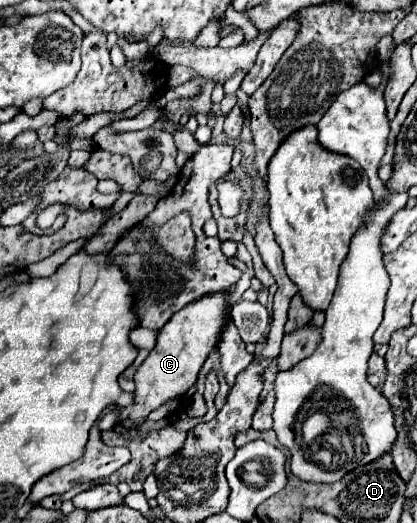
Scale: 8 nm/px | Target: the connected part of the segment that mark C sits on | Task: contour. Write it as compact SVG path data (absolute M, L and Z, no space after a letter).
M224 292L206 294L198 302L184 306L180 312L172 316L172 320L158 332L158 344L148 354L148 358L140 364L134 374L134 404L120 410L118 422L124 428L138 428L152 410L164 406L168 400L182 398L188 388L196 384L198 372L206 360L206 356L216 348L222 328L228 322L228 308Z

